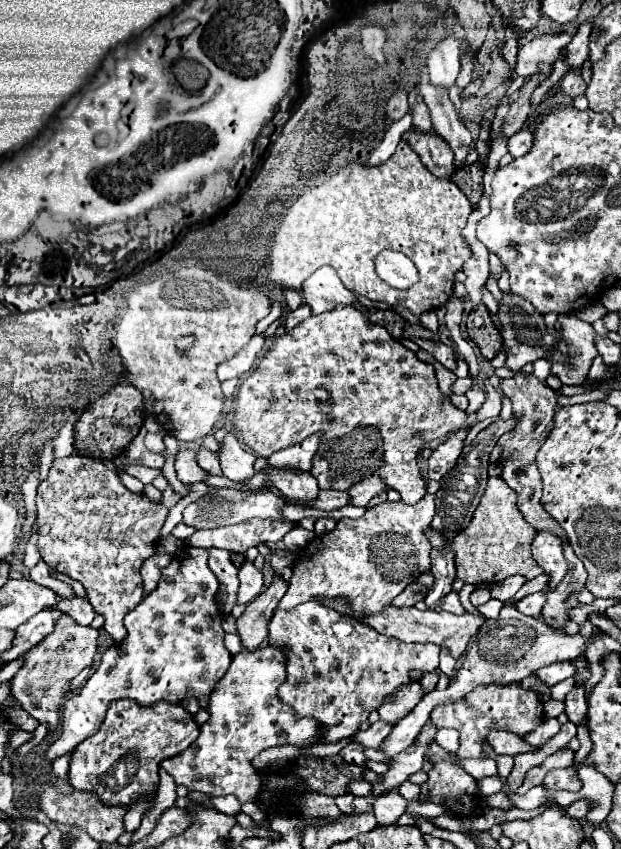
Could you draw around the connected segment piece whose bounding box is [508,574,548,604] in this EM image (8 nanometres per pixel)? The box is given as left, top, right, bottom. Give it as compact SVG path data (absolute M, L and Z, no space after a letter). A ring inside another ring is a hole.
M544 574L528 580L528 582L512 596L512 600L508 600L508 604L516 604L518 600L522 600L524 596L534 594L534 592L546 592L546 584L548 584L548 576L544 576Z

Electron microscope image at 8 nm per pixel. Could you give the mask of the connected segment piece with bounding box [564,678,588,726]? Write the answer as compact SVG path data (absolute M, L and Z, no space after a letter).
M576 678L576 688L566 696L564 704L566 704L566 714L568 714L568 720L574 722L576 726L580 726L582 722L586 722L586 692L580 688L580 678Z

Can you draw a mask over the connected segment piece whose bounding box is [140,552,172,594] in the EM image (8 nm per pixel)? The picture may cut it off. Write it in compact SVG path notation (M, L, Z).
M156 552L154 556L150 556L150 558L142 564L140 574L142 574L142 578L144 578L144 590L146 590L146 594L154 590L154 586L158 584L158 578L160 578L160 570L162 570L164 566L168 566L170 560L172 560L172 556L170 556L168 552Z

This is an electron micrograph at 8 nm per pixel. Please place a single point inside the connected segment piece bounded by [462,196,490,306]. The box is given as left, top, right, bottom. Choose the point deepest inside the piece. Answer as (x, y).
(476, 268)

